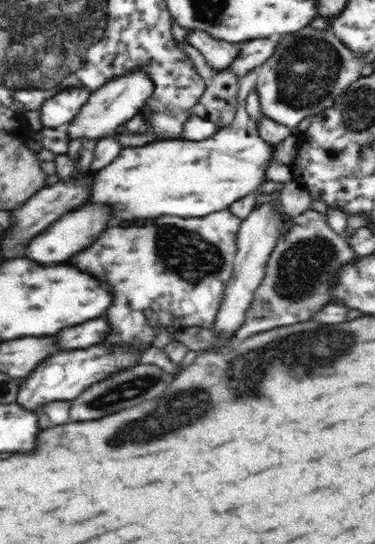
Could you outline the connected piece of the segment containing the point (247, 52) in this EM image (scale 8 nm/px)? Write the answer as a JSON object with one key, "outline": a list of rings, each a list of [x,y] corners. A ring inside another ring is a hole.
{"outline":[[[278,36],[254,38],[243,42],[241,43],[241,58],[237,58],[229,67],[237,71],[239,76],[244,76],[252,68],[269,60],[275,54],[279,42],[280,37]]]}

